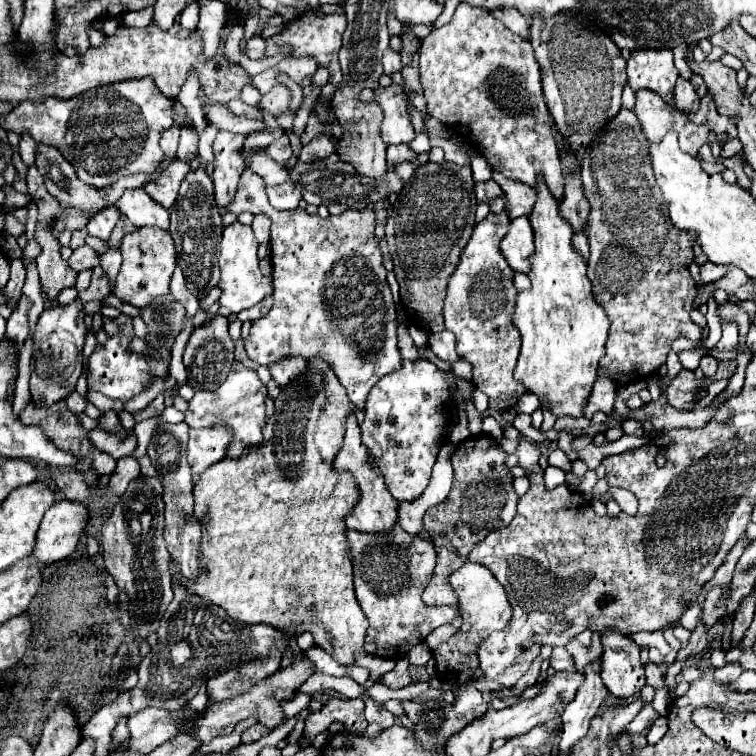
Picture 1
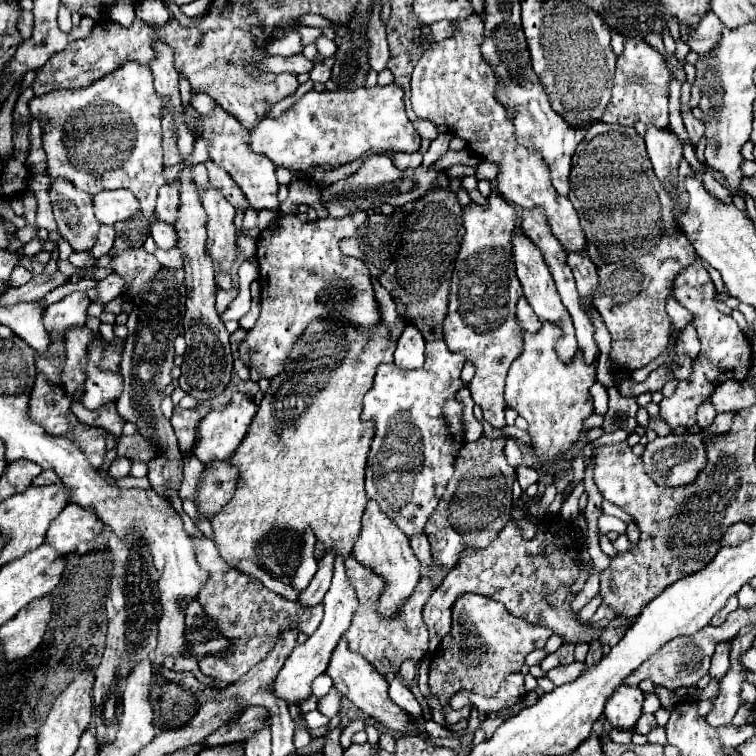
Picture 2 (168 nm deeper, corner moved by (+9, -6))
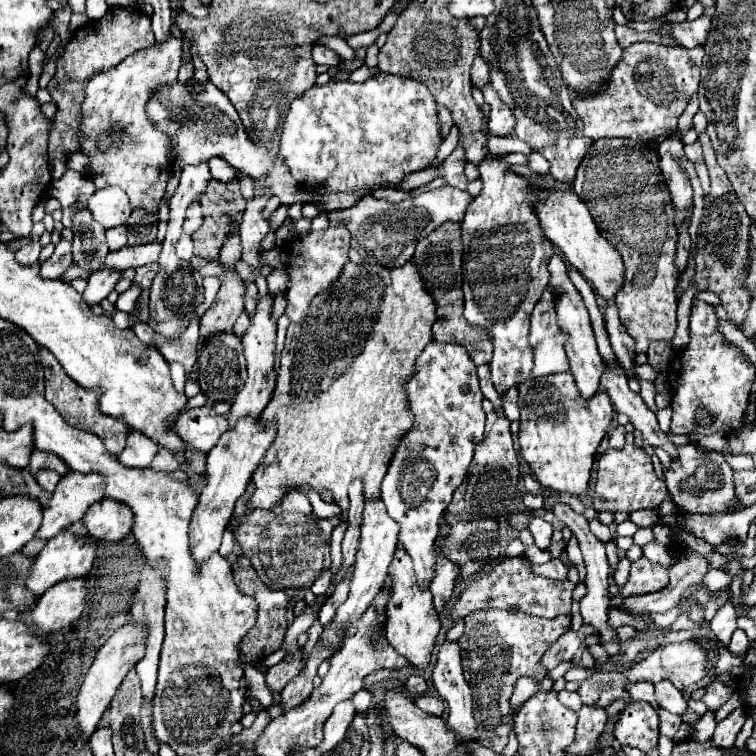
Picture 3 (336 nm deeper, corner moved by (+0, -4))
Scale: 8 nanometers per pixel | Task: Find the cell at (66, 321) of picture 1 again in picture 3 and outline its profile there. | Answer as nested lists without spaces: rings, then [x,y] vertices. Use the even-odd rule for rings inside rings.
[[[101,268],[97,270],[95,274],[89,276],[87,280],[87,290],[83,292],[83,300],[87,304],[99,304],[101,300],[107,298],[107,294],[115,288],[115,284],[119,282],[121,278],[121,270],[115,270],[115,268]]]

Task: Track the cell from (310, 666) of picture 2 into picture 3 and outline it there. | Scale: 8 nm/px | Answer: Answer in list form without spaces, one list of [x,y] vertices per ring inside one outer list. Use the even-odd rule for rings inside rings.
[[[381,500],[375,502],[367,502],[365,504],[365,512],[363,512],[363,524],[361,524],[361,542],[359,542],[359,552],[357,552],[357,560],[355,560],[355,574],[351,580],[351,592],[349,598],[339,606],[337,610],[337,618],[325,626],[321,640],[325,644],[339,644],[341,636],[339,636],[339,624],[347,622],[353,624],[367,608],[369,602],[375,598],[375,594],[381,590],[385,578],[387,578],[387,568],[393,560],[393,554],[399,546],[399,524],[387,514],[387,508],[383,506]]]

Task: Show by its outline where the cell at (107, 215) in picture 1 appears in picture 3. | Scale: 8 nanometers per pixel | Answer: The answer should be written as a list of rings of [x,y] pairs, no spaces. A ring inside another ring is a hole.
[[[121,224],[121,226],[109,228],[107,230],[107,242],[109,242],[109,250],[111,252],[121,250],[123,246],[127,246],[127,226]]]

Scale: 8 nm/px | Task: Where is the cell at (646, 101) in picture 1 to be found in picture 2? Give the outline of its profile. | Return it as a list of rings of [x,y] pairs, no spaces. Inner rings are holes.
[[[648,124],[644,140],[646,140],[646,150],[656,176],[660,180],[674,178],[678,172],[678,164],[682,160],[682,142],[676,138],[676,134],[670,132],[668,128],[660,130]]]

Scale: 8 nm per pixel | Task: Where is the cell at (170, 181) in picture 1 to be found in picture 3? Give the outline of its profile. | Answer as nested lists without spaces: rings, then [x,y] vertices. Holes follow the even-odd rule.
[[[193,202],[193,204],[187,208],[187,214],[185,214],[185,224],[183,224],[183,232],[193,234],[193,232],[195,232],[201,224],[203,224],[201,206],[199,206],[197,202]]]

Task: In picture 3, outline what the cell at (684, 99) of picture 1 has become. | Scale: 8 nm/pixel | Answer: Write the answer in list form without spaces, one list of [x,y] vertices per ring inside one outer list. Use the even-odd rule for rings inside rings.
[[[699,134],[699,142],[703,146],[705,164],[709,168],[711,176],[711,190],[705,196],[705,214],[701,218],[699,230],[697,230],[697,252],[695,252],[695,276],[689,282],[689,288],[679,298],[679,318],[685,316],[685,294],[697,294],[697,292],[715,292],[719,296],[721,306],[725,306],[729,314],[729,322],[741,328],[743,320],[747,318],[751,294],[747,294],[747,288],[743,286],[743,262],[747,262],[747,250],[749,250],[749,228],[751,220],[747,212],[743,210],[743,204],[737,200],[733,186],[723,172],[723,168],[715,160],[715,152],[709,140],[709,134]]]

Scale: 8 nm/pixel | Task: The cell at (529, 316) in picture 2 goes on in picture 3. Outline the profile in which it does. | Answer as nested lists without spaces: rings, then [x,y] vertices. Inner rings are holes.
[[[545,290],[531,314],[529,342],[533,348],[533,376],[549,376],[569,372],[569,360],[565,354],[567,334],[557,324],[555,302],[551,302],[551,290]]]

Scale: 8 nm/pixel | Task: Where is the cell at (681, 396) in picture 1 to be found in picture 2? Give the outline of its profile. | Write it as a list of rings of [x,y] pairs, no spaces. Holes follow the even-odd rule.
[[[694,262],[692,266],[684,268],[678,274],[678,280],[674,280],[674,298],[692,312],[692,316],[694,316],[692,322],[696,324],[696,330],[698,330],[698,336],[702,342],[702,350],[694,358],[694,370],[692,370],[690,380],[678,382],[676,392],[660,402],[660,416],[670,426],[678,426],[678,424],[690,426],[696,422],[698,404],[702,404],[702,400],[708,398],[718,384],[722,384],[724,380],[736,378],[736,376],[740,376],[740,380],[744,380],[748,376],[752,348],[748,344],[748,338],[736,324],[736,320],[730,314],[722,314],[718,310],[714,282],[702,264]]]

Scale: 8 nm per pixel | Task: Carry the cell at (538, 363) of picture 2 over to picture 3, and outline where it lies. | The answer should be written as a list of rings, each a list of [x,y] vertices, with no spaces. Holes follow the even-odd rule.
[[[569,372],[531,378],[519,386],[519,410],[519,448],[535,478],[551,490],[585,496],[589,490],[597,446],[607,434],[615,414],[607,392],[601,390],[595,398],[585,402]]]

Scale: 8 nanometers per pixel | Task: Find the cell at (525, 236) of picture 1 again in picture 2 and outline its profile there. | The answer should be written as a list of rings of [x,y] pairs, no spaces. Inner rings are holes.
[[[514,232],[514,236],[512,236],[512,254],[514,254],[516,276],[518,276],[518,280],[520,280],[522,288],[524,288],[524,296],[528,298],[532,310],[536,312],[536,316],[538,316],[540,320],[556,322],[556,324],[564,330],[564,336],[562,336],[562,338],[558,340],[558,344],[556,344],[556,352],[558,352],[558,356],[560,356],[564,362],[568,362],[568,360],[574,356],[574,352],[578,350],[575,328],[570,314],[566,312],[566,308],[564,308],[564,305],[560,302],[560,296],[558,296],[558,292],[556,292],[556,286],[554,286],[554,280],[552,280],[552,276],[550,276],[550,272],[548,272],[548,266],[546,266],[544,258],[542,258],[540,250],[538,250],[522,232]]]

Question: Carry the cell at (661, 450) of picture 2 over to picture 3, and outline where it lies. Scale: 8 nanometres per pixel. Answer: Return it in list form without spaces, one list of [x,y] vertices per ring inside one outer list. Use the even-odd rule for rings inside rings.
[[[687,444],[679,448],[679,458],[673,460],[669,470],[665,470],[667,488],[681,510],[693,514],[713,514],[713,512],[729,512],[733,508],[741,508],[735,498],[733,468],[725,462],[725,458],[719,452],[705,454],[705,472],[695,464],[701,464],[701,452],[695,446]]]

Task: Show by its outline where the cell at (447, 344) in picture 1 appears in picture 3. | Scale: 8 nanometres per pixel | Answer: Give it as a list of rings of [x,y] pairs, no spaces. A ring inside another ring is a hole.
[[[431,342],[423,354],[417,360],[417,372],[415,376],[407,382],[405,386],[411,412],[415,414],[415,424],[411,432],[403,438],[399,450],[395,452],[391,466],[387,470],[387,476],[381,486],[381,498],[387,506],[389,516],[399,522],[401,534],[399,542],[401,546],[409,552],[415,564],[415,576],[419,586],[423,584],[429,588],[431,578],[435,578],[435,538],[439,532],[439,518],[443,516],[445,508],[451,502],[451,496],[459,484],[463,484],[467,476],[467,468],[473,458],[475,446],[483,438],[483,428],[485,428],[485,412],[481,408],[483,394],[479,390],[479,380],[477,380],[477,366],[471,362],[467,350],[457,344],[449,342]]]

